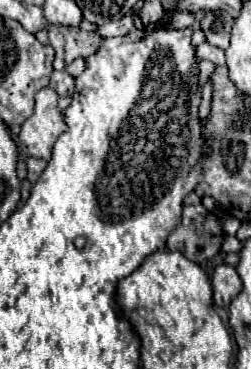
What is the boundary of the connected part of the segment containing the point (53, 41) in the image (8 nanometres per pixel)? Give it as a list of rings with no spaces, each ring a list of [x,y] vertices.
[[[49,26],[49,44],[55,50],[57,58],[63,58],[65,64],[71,64],[79,56],[91,56],[99,50],[103,38],[95,32],[87,32],[73,26]]]

